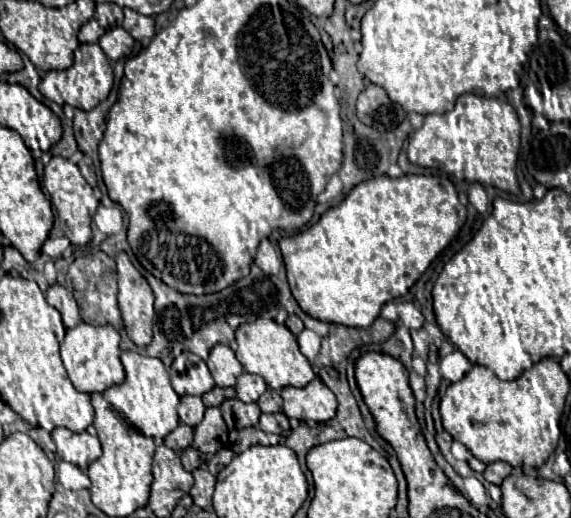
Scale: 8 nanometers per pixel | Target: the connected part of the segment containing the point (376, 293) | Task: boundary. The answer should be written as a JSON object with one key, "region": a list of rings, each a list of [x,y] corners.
{"region":[[[405,174],[405,176],[399,176],[399,178],[389,178],[389,176],[377,176],[373,180],[363,180],[361,184],[353,186],[351,192],[333,208],[329,208],[317,224],[313,224],[311,228],[307,228],[305,232],[299,232],[299,234],[293,234],[293,236],[285,236],[279,240],[279,248],[281,248],[281,254],[283,254],[283,262],[285,262],[285,268],[287,268],[287,280],[289,280],[289,286],[291,286],[291,292],[297,300],[297,304],[313,318],[317,320],[325,320],[325,322],[335,322],[335,324],[343,324],[343,326],[351,326],[351,328],[369,328],[375,318],[379,316],[381,312],[381,306],[389,300],[395,300],[395,298],[401,298],[409,292],[409,288],[417,282],[417,278],[429,268],[429,264],[439,256],[439,252],[453,240],[453,236],[459,232],[459,228],[463,226],[465,222],[465,216],[467,216],[467,208],[459,202],[457,198],[457,192],[453,188],[453,184],[445,178],[445,176],[439,176],[439,174]]]}

